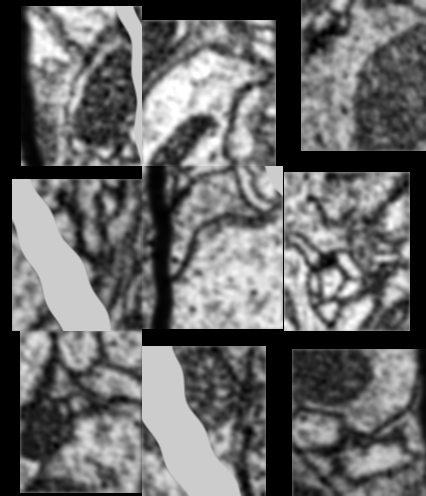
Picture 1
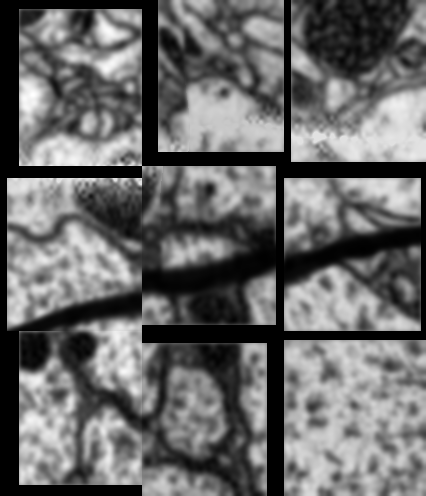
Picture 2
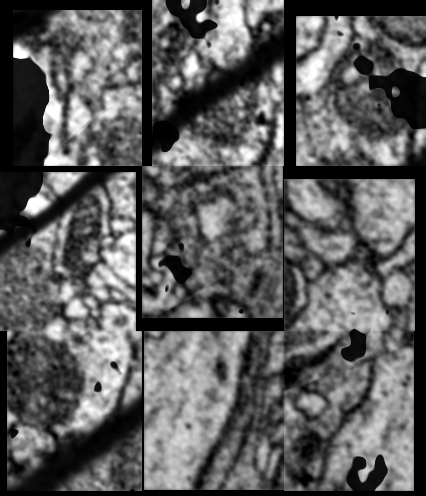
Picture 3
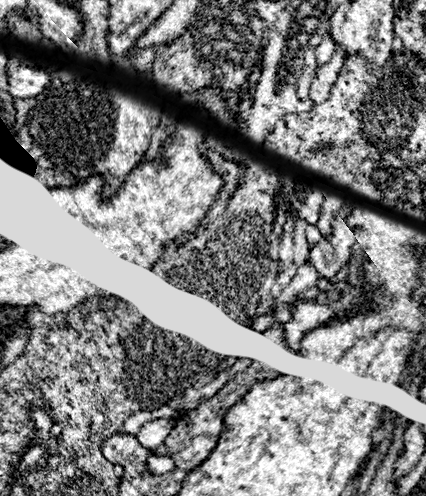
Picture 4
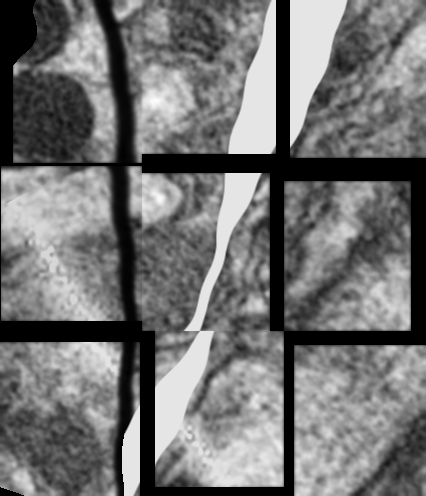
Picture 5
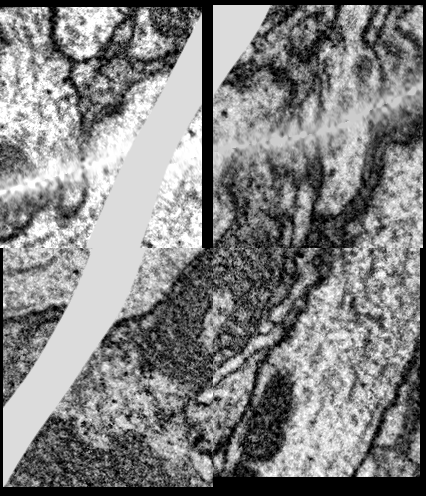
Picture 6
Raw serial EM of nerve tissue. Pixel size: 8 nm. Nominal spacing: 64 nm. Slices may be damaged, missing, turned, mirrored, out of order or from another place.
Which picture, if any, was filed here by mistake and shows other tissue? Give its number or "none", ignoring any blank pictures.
2

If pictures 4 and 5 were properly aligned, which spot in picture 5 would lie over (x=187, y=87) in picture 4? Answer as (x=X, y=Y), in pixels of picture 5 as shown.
(x=157, y=59)

